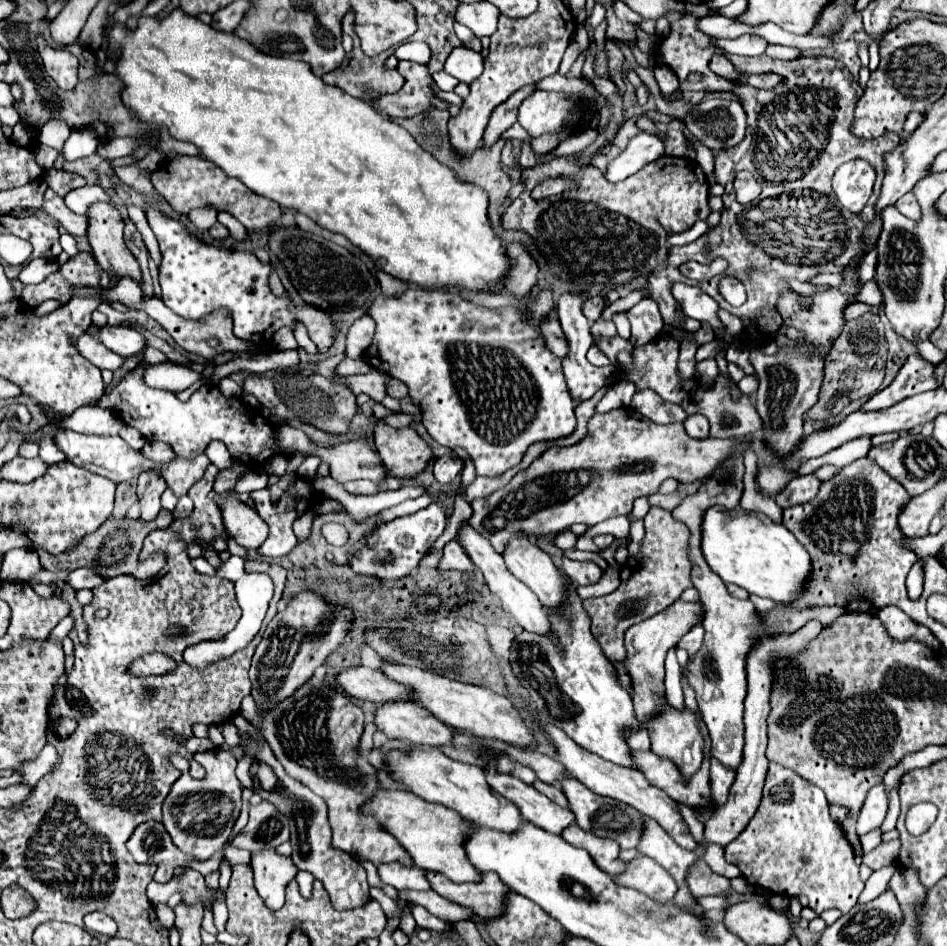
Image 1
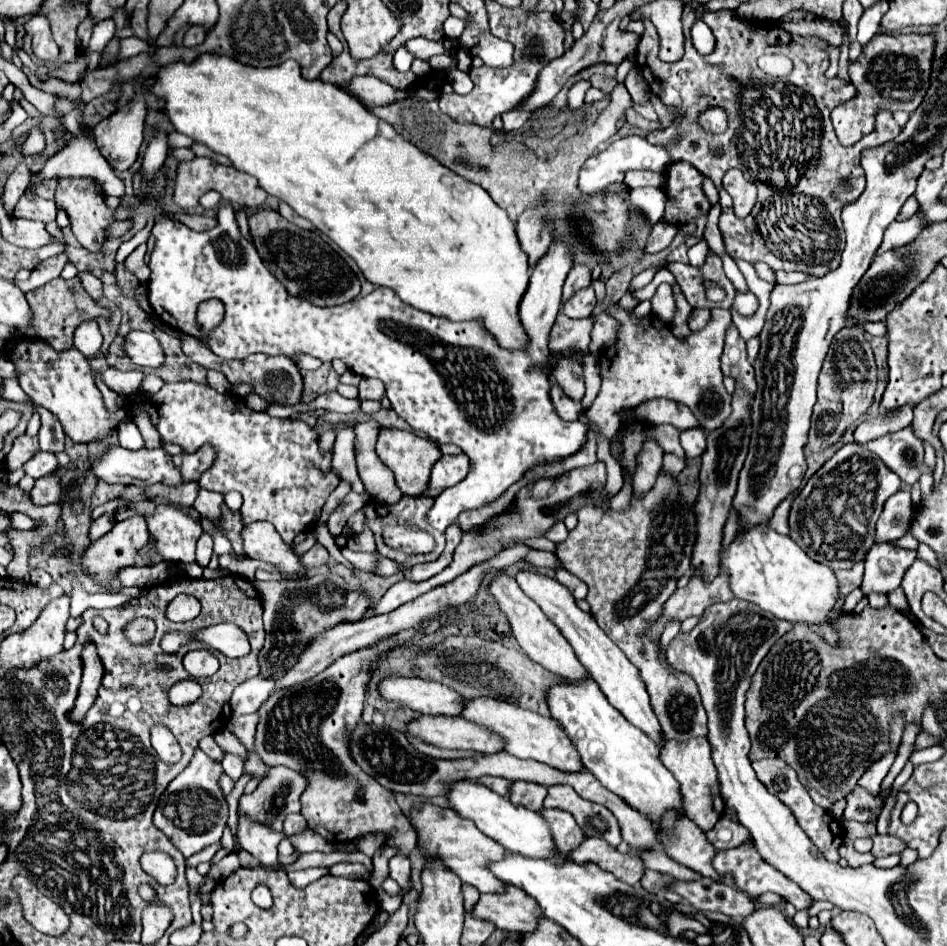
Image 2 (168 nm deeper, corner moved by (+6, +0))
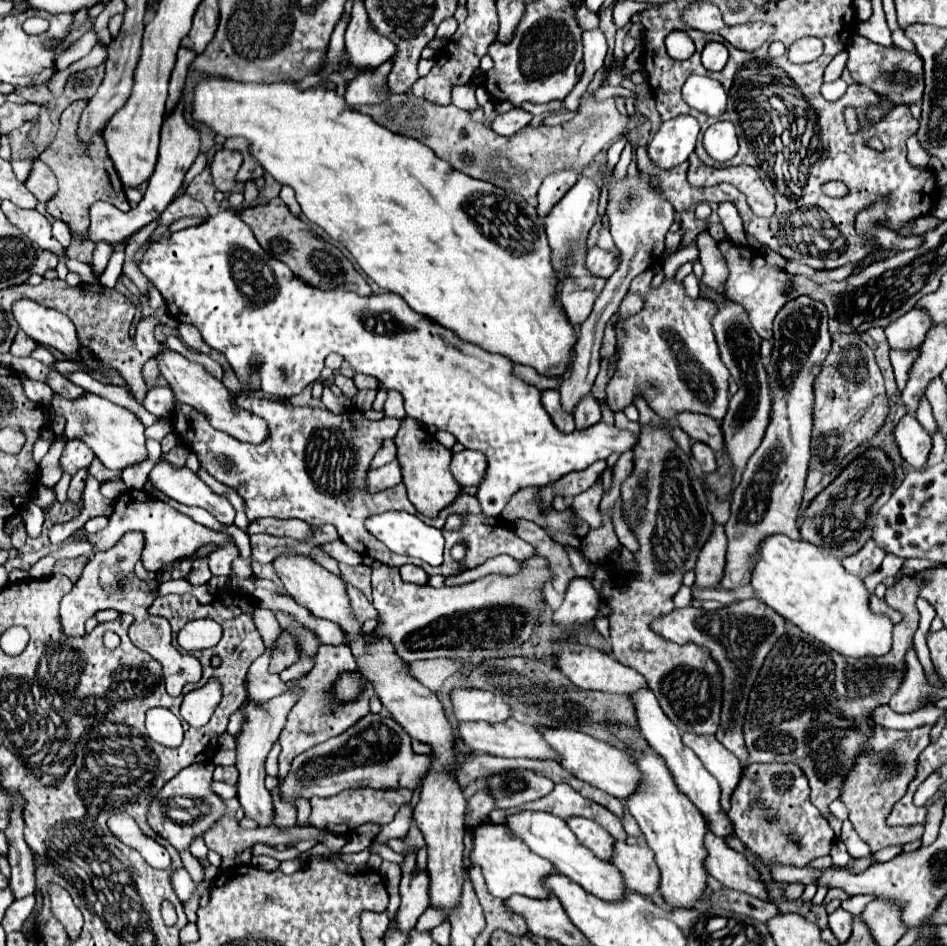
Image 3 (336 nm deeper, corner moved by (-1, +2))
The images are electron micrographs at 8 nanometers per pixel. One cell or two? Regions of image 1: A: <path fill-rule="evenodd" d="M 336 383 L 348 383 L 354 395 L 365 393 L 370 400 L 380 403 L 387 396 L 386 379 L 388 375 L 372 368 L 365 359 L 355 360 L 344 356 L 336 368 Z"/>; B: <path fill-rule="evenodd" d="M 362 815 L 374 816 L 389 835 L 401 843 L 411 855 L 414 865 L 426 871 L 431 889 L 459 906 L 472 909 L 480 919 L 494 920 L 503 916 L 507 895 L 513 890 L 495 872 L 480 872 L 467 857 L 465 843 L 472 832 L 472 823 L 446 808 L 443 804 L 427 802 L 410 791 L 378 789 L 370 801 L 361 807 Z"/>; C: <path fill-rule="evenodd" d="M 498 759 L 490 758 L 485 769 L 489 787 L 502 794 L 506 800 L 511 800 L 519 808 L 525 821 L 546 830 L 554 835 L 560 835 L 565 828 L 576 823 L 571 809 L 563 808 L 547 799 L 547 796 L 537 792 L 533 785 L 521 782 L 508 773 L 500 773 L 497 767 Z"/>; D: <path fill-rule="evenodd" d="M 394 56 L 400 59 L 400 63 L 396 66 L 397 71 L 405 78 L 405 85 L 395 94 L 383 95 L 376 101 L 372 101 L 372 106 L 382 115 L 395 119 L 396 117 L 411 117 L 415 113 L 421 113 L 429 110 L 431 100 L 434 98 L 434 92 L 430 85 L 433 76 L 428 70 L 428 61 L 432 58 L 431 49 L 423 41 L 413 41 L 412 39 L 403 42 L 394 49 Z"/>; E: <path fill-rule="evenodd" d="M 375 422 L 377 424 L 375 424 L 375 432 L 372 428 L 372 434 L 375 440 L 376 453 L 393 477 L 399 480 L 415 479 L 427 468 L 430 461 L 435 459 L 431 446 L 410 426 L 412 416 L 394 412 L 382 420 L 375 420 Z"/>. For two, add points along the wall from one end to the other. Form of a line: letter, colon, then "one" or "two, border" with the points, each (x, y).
A: two, border (372, 369), (365, 373), (338, 377)
B: two, border (426, 871), (438, 871), (452, 881), (458, 882), (480, 880), (482, 873)
C: one
D: two, border (400, 61), (409, 60), (427, 65)
E: two, border (380, 420), (393, 427), (409, 425)

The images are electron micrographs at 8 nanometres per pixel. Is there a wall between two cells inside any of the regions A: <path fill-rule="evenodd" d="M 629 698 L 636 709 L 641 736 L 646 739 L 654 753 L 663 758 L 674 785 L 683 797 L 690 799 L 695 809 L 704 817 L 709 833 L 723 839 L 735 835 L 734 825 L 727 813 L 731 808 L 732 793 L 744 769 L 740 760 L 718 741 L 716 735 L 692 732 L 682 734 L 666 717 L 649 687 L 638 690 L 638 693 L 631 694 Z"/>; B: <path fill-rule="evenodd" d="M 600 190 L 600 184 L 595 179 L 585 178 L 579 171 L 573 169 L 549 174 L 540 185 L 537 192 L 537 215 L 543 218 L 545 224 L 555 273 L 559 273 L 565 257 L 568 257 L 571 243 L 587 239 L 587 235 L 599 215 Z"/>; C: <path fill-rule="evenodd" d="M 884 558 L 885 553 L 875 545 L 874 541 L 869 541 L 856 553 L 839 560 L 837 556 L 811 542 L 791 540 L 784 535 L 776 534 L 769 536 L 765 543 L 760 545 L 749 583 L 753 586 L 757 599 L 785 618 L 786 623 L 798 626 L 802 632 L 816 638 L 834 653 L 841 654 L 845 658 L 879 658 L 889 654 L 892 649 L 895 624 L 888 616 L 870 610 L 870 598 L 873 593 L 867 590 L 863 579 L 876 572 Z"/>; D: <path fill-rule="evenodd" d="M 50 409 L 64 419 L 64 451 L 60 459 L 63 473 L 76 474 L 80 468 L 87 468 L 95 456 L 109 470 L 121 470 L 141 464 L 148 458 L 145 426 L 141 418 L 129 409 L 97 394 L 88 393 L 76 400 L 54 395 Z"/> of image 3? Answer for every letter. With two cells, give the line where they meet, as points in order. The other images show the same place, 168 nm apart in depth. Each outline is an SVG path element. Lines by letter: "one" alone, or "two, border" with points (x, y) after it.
A: two, border (682, 734), (682, 742), (717, 781), (719, 802), (727, 812)
B: two, border (580, 174), (562, 197), (543, 218)
C: two, border (840, 560), (841, 564), (848, 571), (862, 579)
D: two, border (68, 440), (78, 437), (96, 455)

